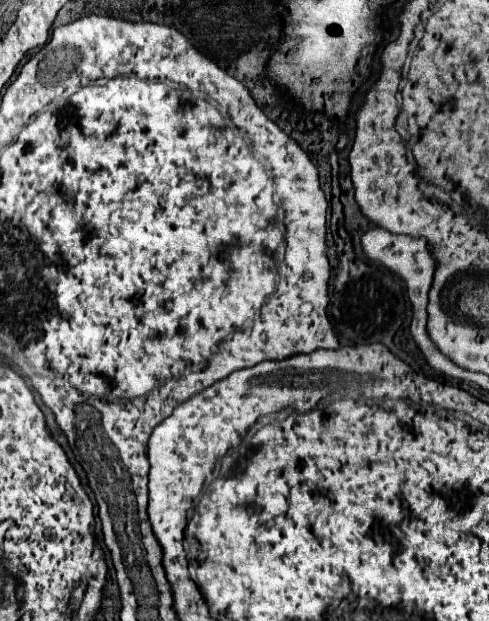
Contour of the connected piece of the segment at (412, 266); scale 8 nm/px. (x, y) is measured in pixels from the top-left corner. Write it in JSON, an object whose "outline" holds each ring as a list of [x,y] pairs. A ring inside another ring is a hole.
{"outline":[[[371,228],[361,236],[361,248],[365,252],[365,256],[373,262],[383,264],[387,270],[391,270],[393,274],[397,274],[407,288],[407,298],[411,302],[411,326],[409,330],[417,330],[421,334],[421,338],[429,338],[427,330],[425,330],[425,322],[427,322],[427,292],[431,288],[431,280],[433,280],[433,268],[435,268],[435,260],[429,254],[427,242],[423,238],[411,238],[411,236],[399,236],[399,234],[391,234],[383,228]]]}

